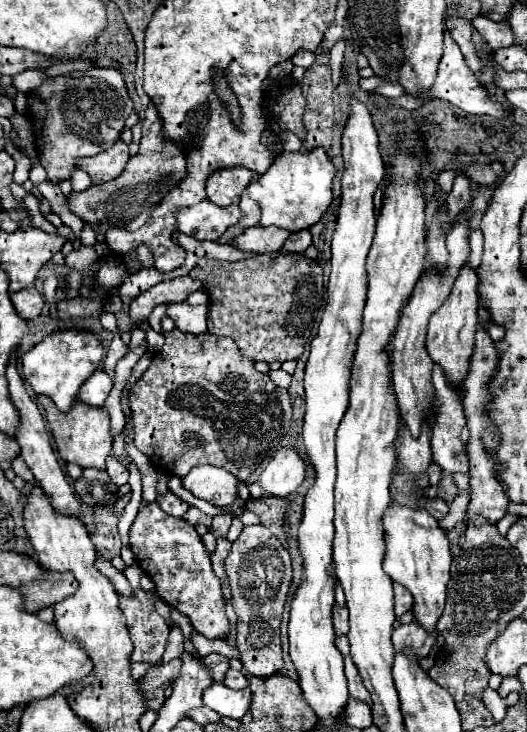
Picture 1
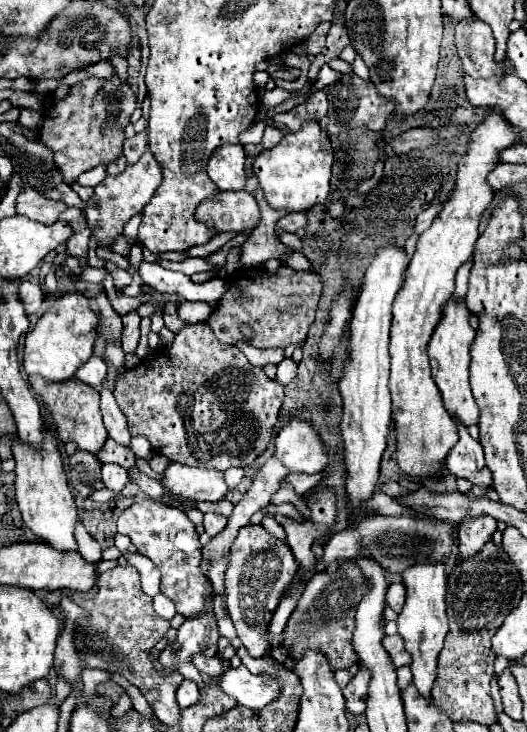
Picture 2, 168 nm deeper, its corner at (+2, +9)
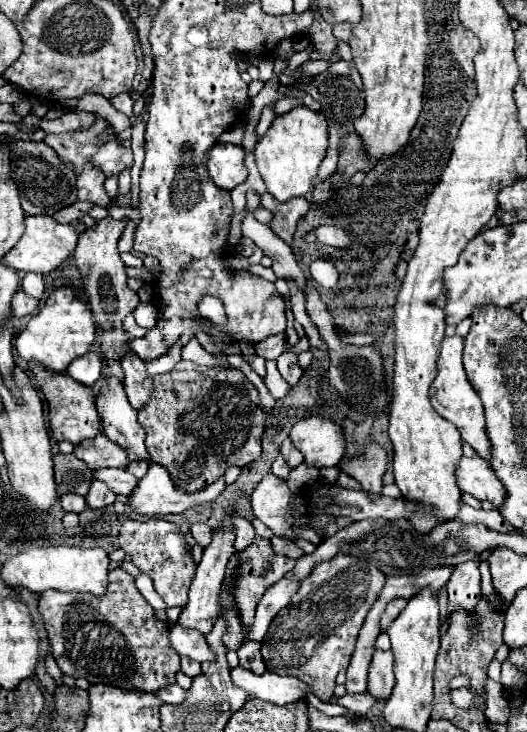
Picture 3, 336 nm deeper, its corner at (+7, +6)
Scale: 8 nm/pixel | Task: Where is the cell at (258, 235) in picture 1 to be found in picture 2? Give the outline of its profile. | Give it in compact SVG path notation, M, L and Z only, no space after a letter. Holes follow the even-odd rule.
M286 214L284 218L280 218L280 220L276 222L274 234L276 234L276 238L278 238L282 230L284 230L284 232L296 232L296 230L300 230L300 228L304 228L304 226L306 226L306 216L304 216L304 214Z

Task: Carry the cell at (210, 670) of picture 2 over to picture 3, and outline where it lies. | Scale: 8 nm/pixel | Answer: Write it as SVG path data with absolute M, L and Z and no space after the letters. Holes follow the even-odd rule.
M181 657L181 671L187 675L187 677L195 677L201 673L201 665L197 661L191 661L187 657Z

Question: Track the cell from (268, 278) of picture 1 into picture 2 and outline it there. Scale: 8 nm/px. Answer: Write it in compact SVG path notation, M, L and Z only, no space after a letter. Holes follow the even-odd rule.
M238 270L236 274L228 276L226 284L228 290L206 320L206 324L212 328L222 344L236 346L238 342L244 342L266 350L286 348L290 344L302 344L306 340L322 294L322 278L316 270ZM242 324L248 324L252 328L252 338L246 338L242 334Z

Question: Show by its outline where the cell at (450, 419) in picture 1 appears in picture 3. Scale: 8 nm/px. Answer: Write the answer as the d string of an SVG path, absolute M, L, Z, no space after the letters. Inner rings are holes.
M463 457L457 469L459 487L479 501L491 501L497 509L503 505L507 493L495 471L481 457Z

